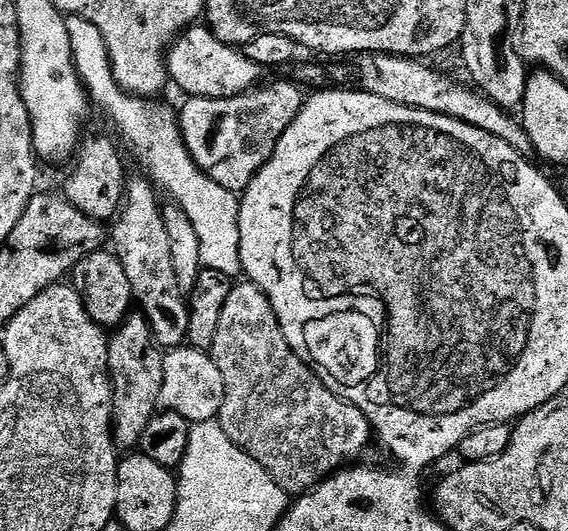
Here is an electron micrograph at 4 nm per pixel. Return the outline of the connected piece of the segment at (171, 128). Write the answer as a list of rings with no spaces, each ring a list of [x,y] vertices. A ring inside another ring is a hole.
[[[70,16],[67,19],[67,34],[71,38],[71,54],[73,55],[73,61],[75,62],[75,66],[77,67],[77,72],[81,75],[81,83],[85,85],[85,90],[89,94],[89,99],[92,101],[94,105],[97,104],[102,108],[103,111],[106,112],[107,115],[113,119],[113,124],[115,127],[121,131],[120,139],[130,144],[131,147],[137,151],[137,156],[142,160],[143,163],[149,167],[148,175],[151,177],[154,185],[162,193],[169,192],[169,196],[174,205],[176,207],[182,208],[183,211],[187,214],[187,218],[191,218],[191,226],[195,226],[195,234],[199,237],[199,258],[201,259],[201,267],[202,268],[210,268],[211,270],[219,270],[222,274],[227,274],[228,276],[237,278],[242,275],[241,269],[241,250],[239,248],[239,210],[241,209],[241,202],[238,196],[238,193],[232,192],[231,190],[227,190],[223,186],[219,186],[219,182],[215,182],[211,178],[207,178],[207,174],[203,174],[203,170],[199,170],[199,166],[196,162],[191,158],[191,154],[187,150],[187,146],[185,145],[185,139],[181,136],[181,125],[179,123],[179,116],[176,111],[173,112],[168,108],[165,104],[157,104],[161,102],[154,102],[149,98],[142,98],[140,96],[131,96],[128,92],[117,85],[117,79],[115,78],[115,74],[113,73],[113,65],[109,63],[109,51],[107,50],[107,46],[103,40],[103,34],[99,34],[99,30],[94,26],[91,22],[87,22],[83,18],[79,18],[78,16]]]

